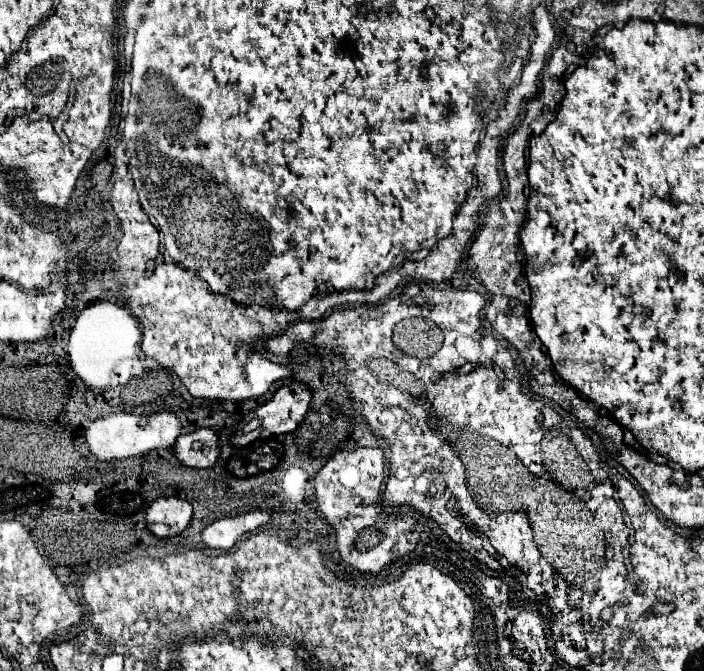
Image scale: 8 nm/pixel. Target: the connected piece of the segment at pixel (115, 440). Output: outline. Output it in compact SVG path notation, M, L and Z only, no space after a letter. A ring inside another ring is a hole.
M120 412L94 420L84 432L84 442L88 444L90 454L98 462L112 462L112 460L124 460L148 450L172 448L180 434L182 434L182 424L170 412L160 412L152 416L136 416L136 414Z

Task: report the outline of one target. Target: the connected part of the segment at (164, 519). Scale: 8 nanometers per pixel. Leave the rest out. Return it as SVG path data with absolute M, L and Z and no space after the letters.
M158 498L150 504L150 508L146 510L146 524L166 524L170 528L170 534L168 536L176 536L180 534L192 520L192 506L180 498Z

